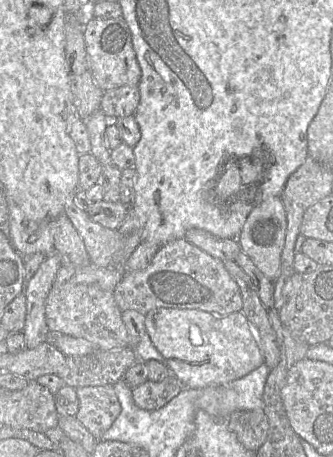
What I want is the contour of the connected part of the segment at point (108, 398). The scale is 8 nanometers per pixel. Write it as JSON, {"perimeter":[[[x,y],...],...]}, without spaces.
{"perimeter":[[[112,385],[78,387],[79,408],[76,419],[98,441],[121,412],[121,405]]]}

